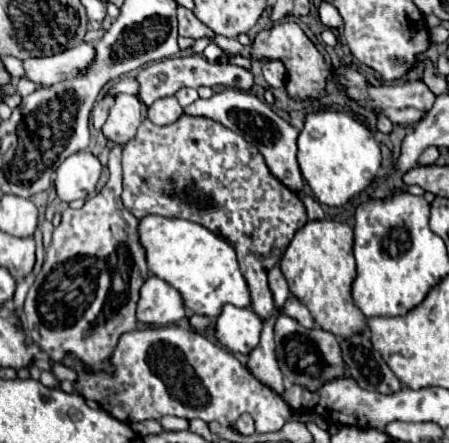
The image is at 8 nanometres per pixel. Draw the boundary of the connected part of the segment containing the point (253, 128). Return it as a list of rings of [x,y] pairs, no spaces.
[[[227,89],[223,93],[215,93],[211,99],[197,99],[189,107],[185,107],[185,113],[215,119],[215,121],[223,123],[225,127],[229,127],[231,131],[243,133],[243,137],[259,149],[259,153],[265,157],[265,163],[271,169],[271,173],[285,187],[289,187],[295,193],[303,191],[303,175],[301,175],[301,169],[299,169],[297,157],[295,157],[297,135],[301,133],[301,127],[295,127],[295,125],[287,123],[285,119],[281,119],[265,101],[259,101],[251,93],[243,93],[243,91],[237,91],[237,89]]]

